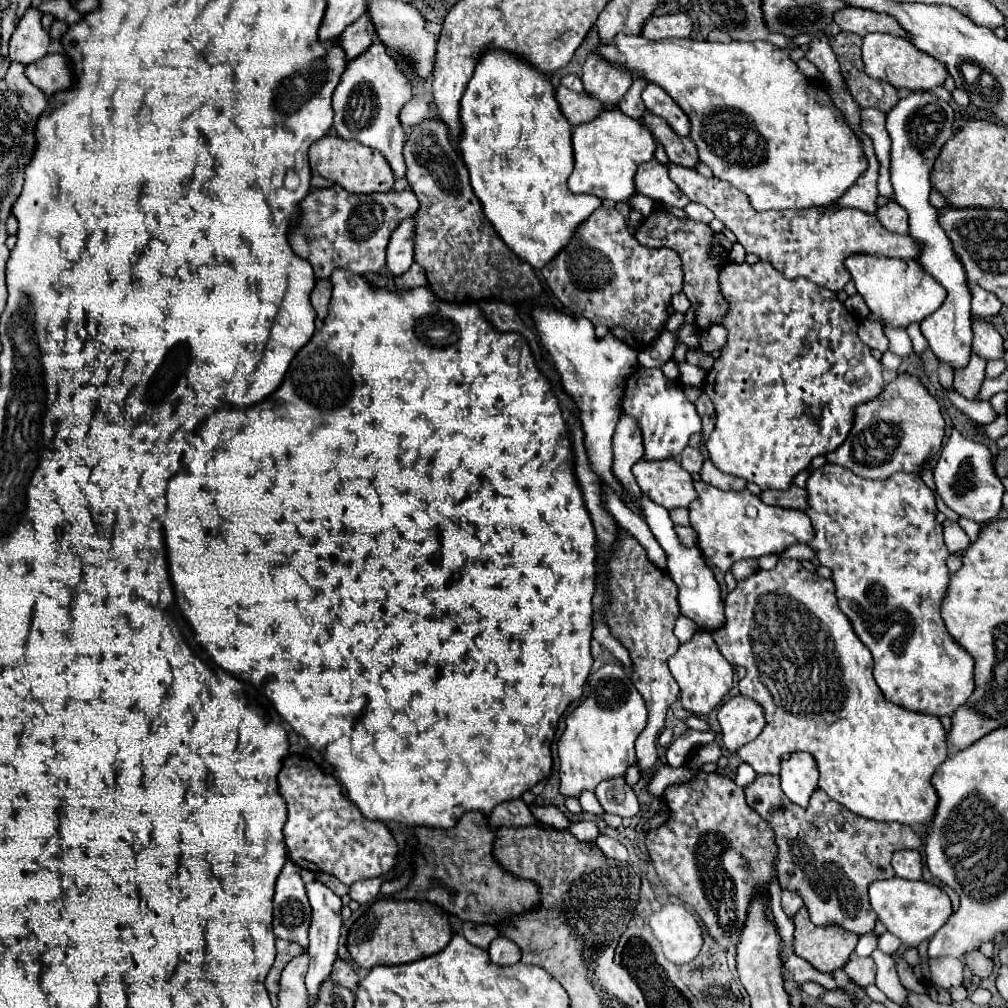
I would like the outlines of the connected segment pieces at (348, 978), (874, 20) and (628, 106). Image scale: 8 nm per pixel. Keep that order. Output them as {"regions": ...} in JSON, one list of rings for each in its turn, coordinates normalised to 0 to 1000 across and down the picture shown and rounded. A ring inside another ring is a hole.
{"regions":[[[[335,951],[332,955],[333,961],[328,965],[329,971],[331,971],[331,973],[335,973],[337,977],[345,979],[347,983],[351,983],[351,981],[353,981],[353,977],[355,977],[355,967],[353,967],[351,959],[349,959],[347,955],[339,953],[339,951]]],[[[837,7],[829,11],[827,21],[833,25],[835,31],[851,33],[853,37],[859,37],[861,33],[881,33],[889,37],[897,37],[897,29],[881,15],[863,11],[863,9],[851,9],[851,7]]],[[[629,77],[625,88],[615,99],[615,102],[613,102],[613,107],[623,115],[636,119],[640,110],[636,92],[640,88],[641,84],[641,80]]]]}

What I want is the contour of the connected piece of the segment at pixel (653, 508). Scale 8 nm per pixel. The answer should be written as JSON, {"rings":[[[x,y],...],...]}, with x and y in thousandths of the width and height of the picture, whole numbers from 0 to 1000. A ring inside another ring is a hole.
{"rings":[[[641,491],[635,495],[635,503],[637,503],[637,511],[639,517],[643,519],[645,527],[649,529],[651,537],[657,541],[657,545],[661,547],[661,555],[663,555],[663,566],[669,574],[669,578],[675,584],[673,590],[673,598],[675,598],[675,606],[677,610],[681,610],[683,614],[687,614],[694,624],[700,626],[710,626],[718,620],[718,596],[716,596],[716,588],[714,582],[708,574],[706,564],[698,559],[696,549],[692,543],[677,543],[673,537],[673,531],[669,529],[669,519],[663,513],[663,507],[655,501],[651,501],[649,497],[645,497]]]}

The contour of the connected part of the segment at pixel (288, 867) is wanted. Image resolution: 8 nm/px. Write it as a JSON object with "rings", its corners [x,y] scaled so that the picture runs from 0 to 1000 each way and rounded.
{"rings":[[[284,854],[276,868],[272,886],[272,928],[306,941],[308,914],[310,904],[298,870],[298,860]]]}

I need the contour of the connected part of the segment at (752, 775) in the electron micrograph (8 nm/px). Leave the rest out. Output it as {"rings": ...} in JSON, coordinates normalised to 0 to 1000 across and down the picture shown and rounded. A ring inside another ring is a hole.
{"rings":[[[736,757],[734,761],[732,761],[732,765],[730,765],[730,779],[732,781],[740,781],[740,779],[744,779],[746,775],[750,773],[750,765],[742,759],[742,757]]]}

